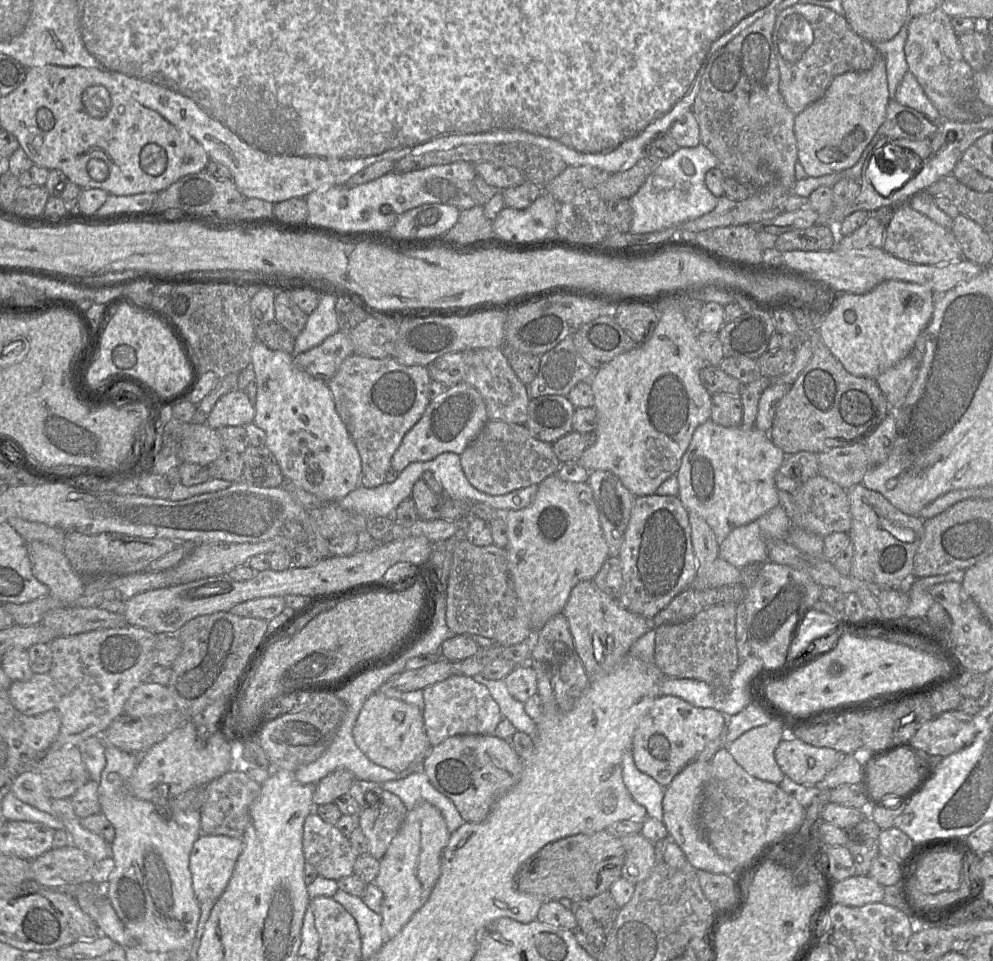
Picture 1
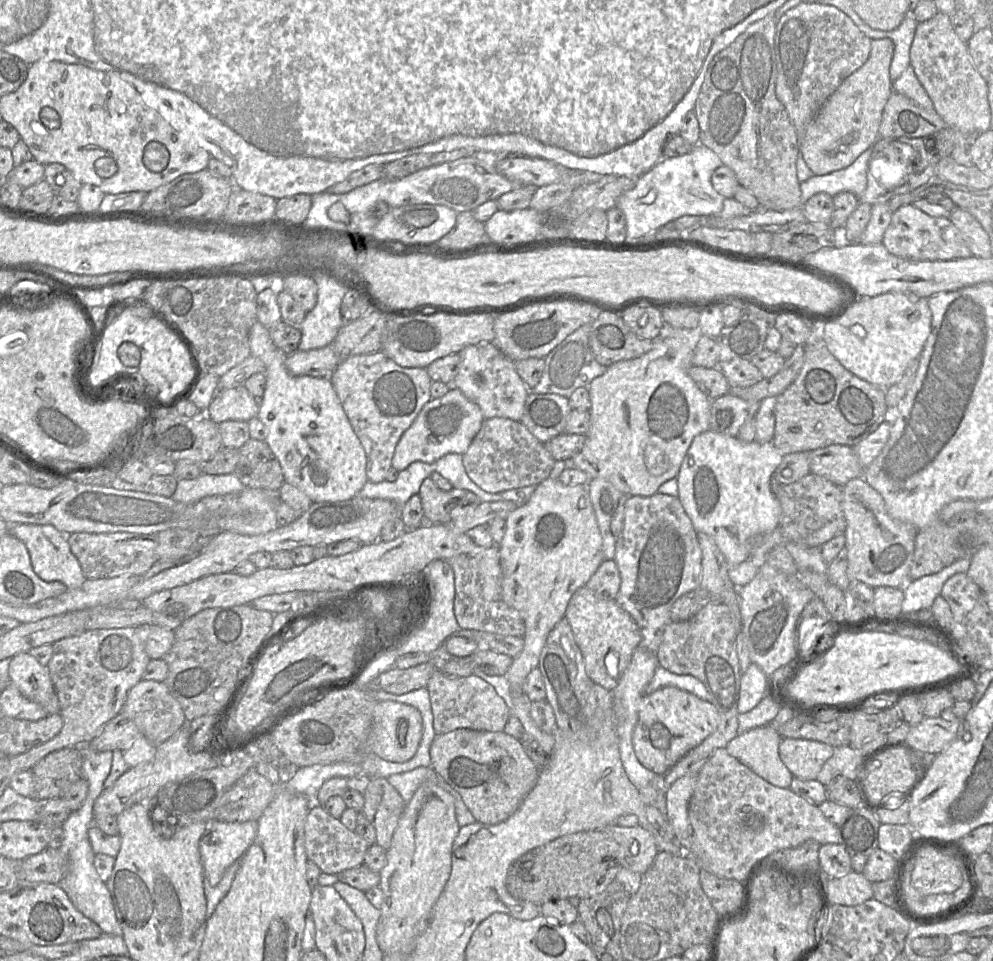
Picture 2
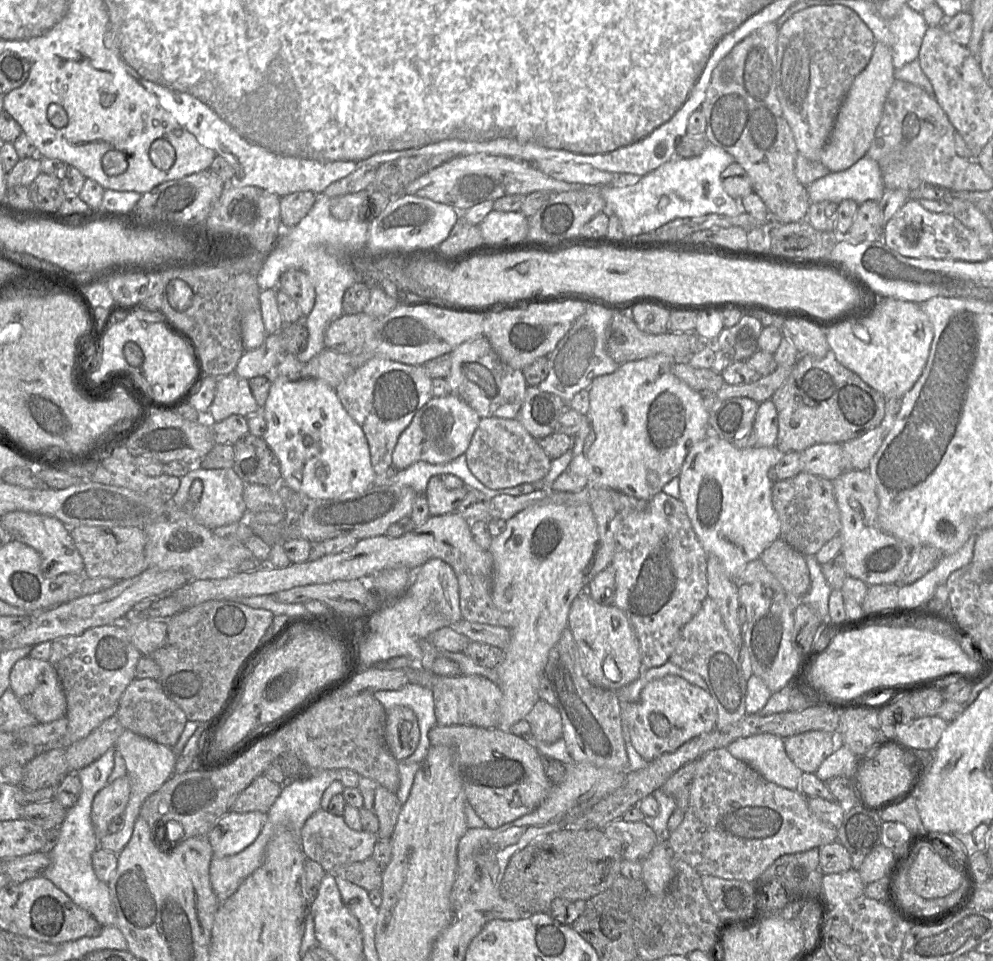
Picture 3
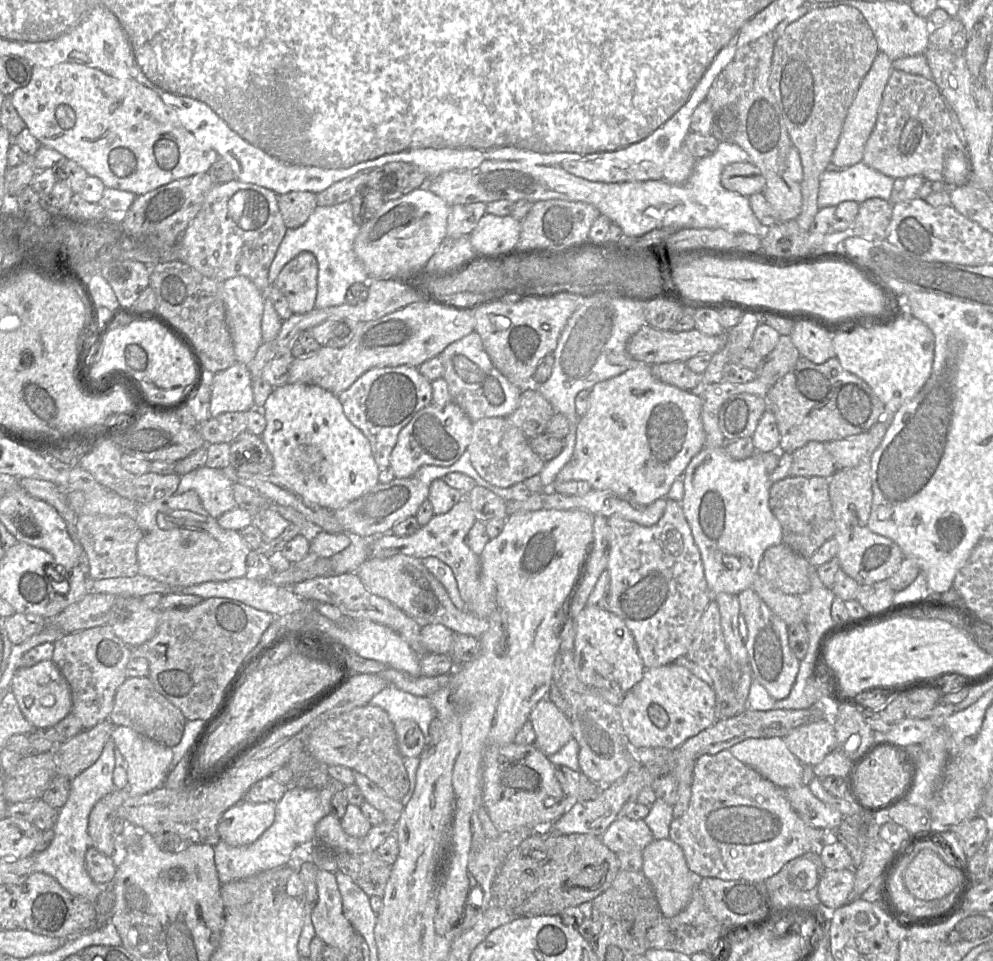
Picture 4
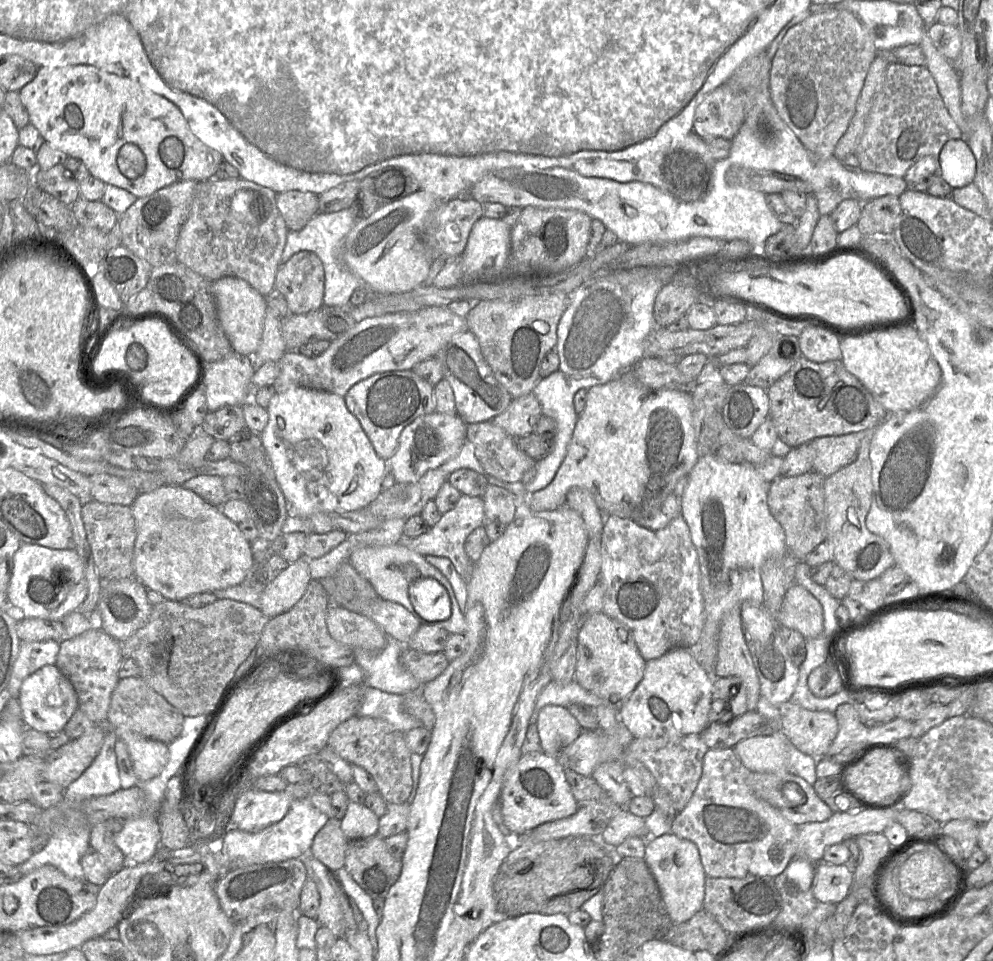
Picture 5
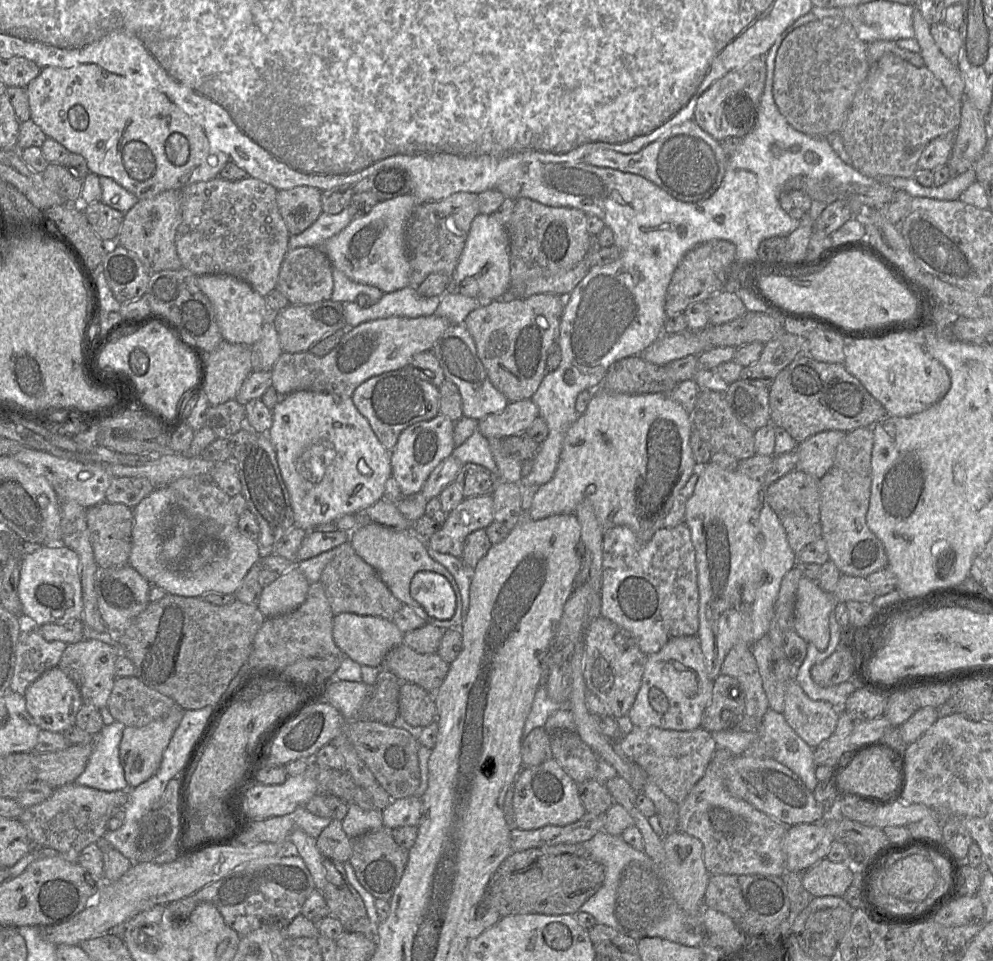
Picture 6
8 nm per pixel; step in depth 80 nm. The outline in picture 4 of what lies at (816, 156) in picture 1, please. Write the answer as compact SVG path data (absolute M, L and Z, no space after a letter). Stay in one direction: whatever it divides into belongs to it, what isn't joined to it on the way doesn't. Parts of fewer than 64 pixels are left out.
M879 51L863 78L844 120L837 146L831 157L831 163L835 166L850 167L862 161L866 142L875 127L882 96L893 69L892 60L887 54Z

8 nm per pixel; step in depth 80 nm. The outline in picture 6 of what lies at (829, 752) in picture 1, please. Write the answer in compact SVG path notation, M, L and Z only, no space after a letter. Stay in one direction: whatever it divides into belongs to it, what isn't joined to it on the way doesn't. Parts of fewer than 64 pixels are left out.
M796 680L790 682L783 716L810 747L816 748L834 732L840 709L831 703L810 699Z

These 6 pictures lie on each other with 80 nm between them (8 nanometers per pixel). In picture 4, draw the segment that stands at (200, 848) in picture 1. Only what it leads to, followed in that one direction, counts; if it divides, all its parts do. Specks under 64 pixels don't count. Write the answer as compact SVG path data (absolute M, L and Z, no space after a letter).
M241 800L230 807L218 823L220 839L231 846L256 841L275 819L276 802L252 803Z

